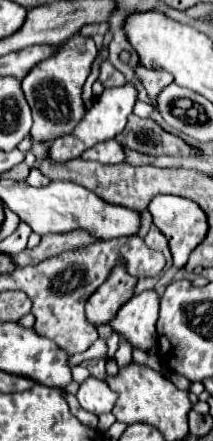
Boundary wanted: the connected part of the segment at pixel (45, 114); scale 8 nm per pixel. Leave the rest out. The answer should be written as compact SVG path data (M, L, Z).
M72 35L70 39L58 45L52 57L34 65L34 69L30 69L30 73L22 79L24 97L32 109L34 123L32 123L30 135L34 141L54 141L56 137L72 133L72 129L80 123L80 119L86 113L80 97L82 85L90 75L90 67L96 55L98 55L98 49L90 37Z

